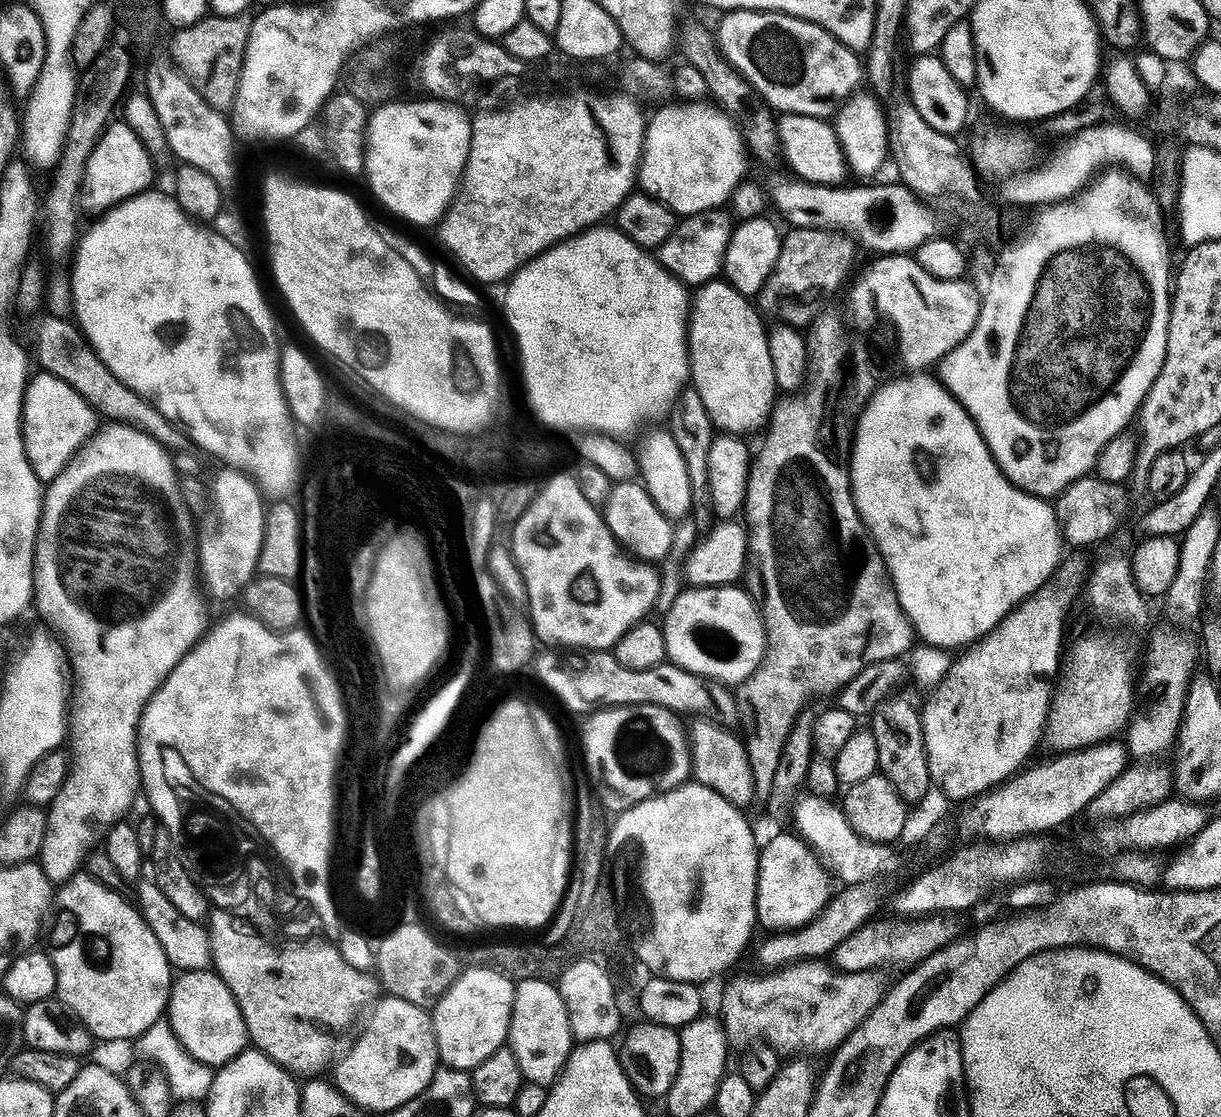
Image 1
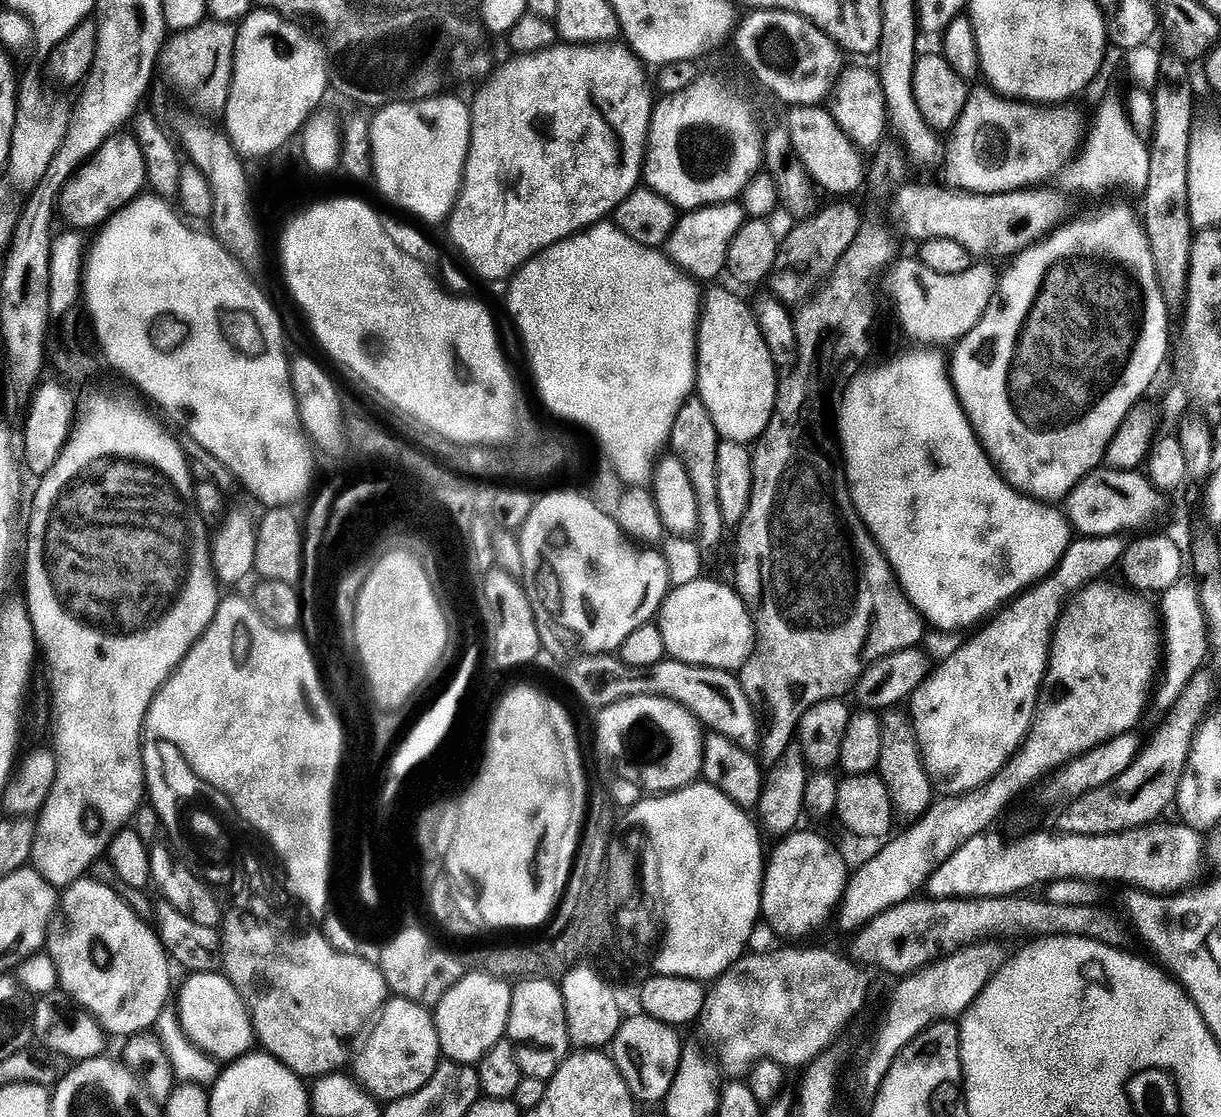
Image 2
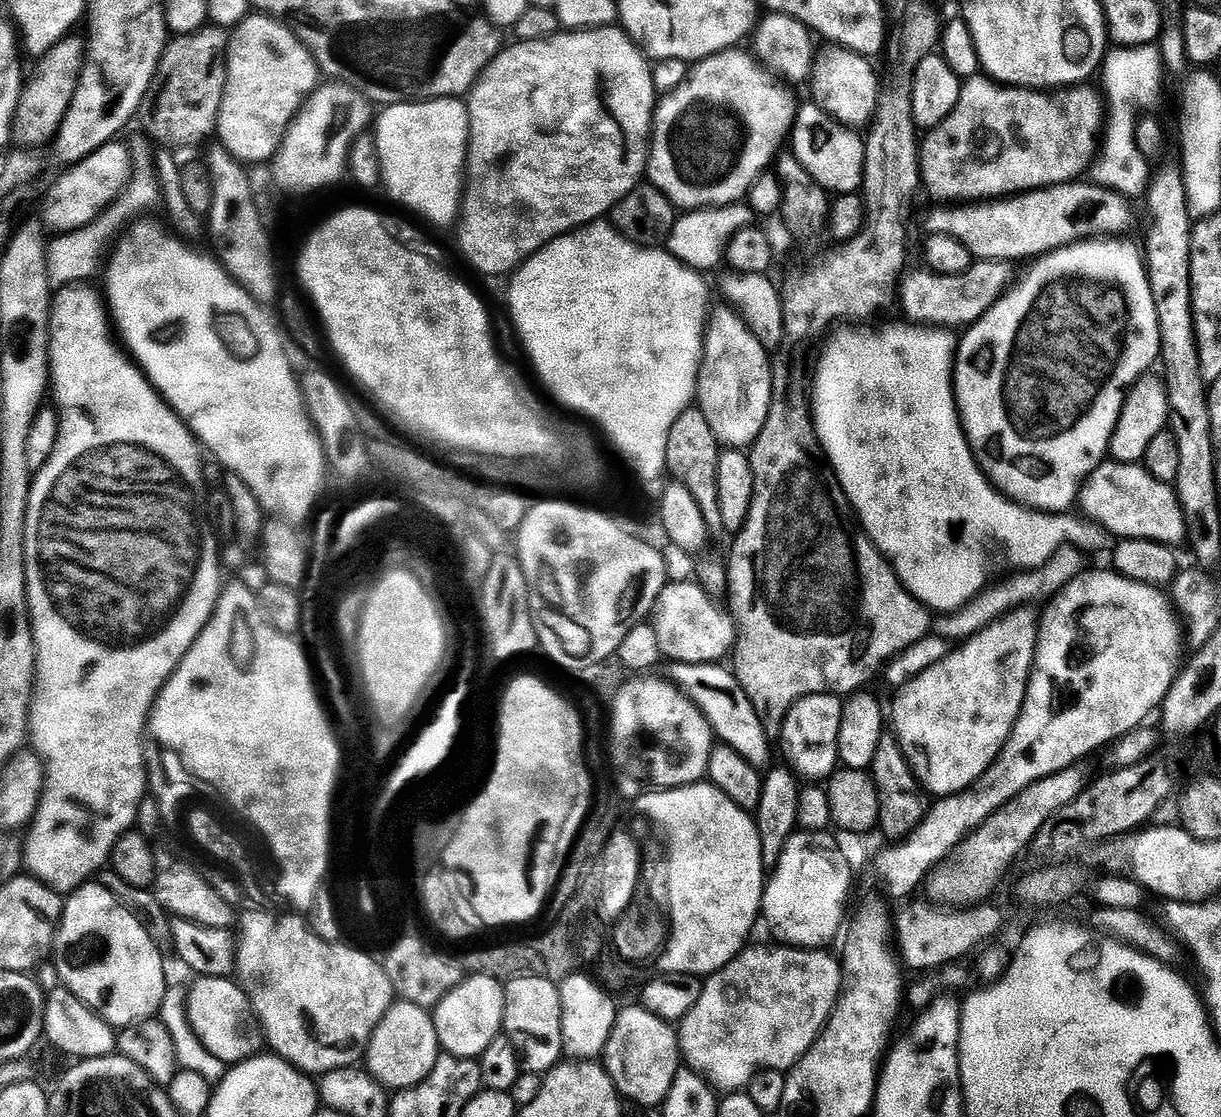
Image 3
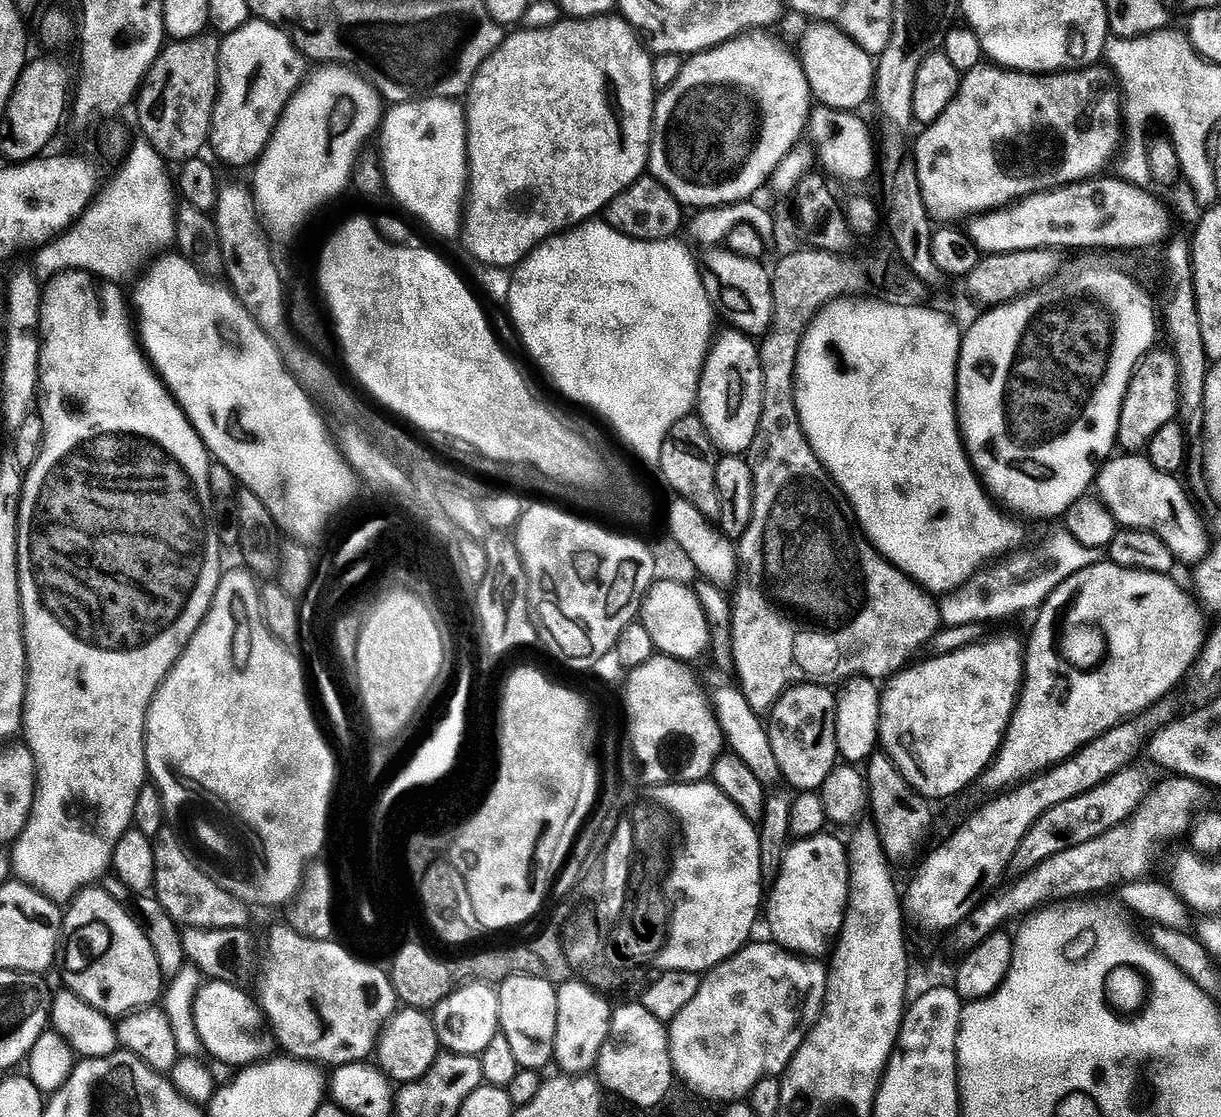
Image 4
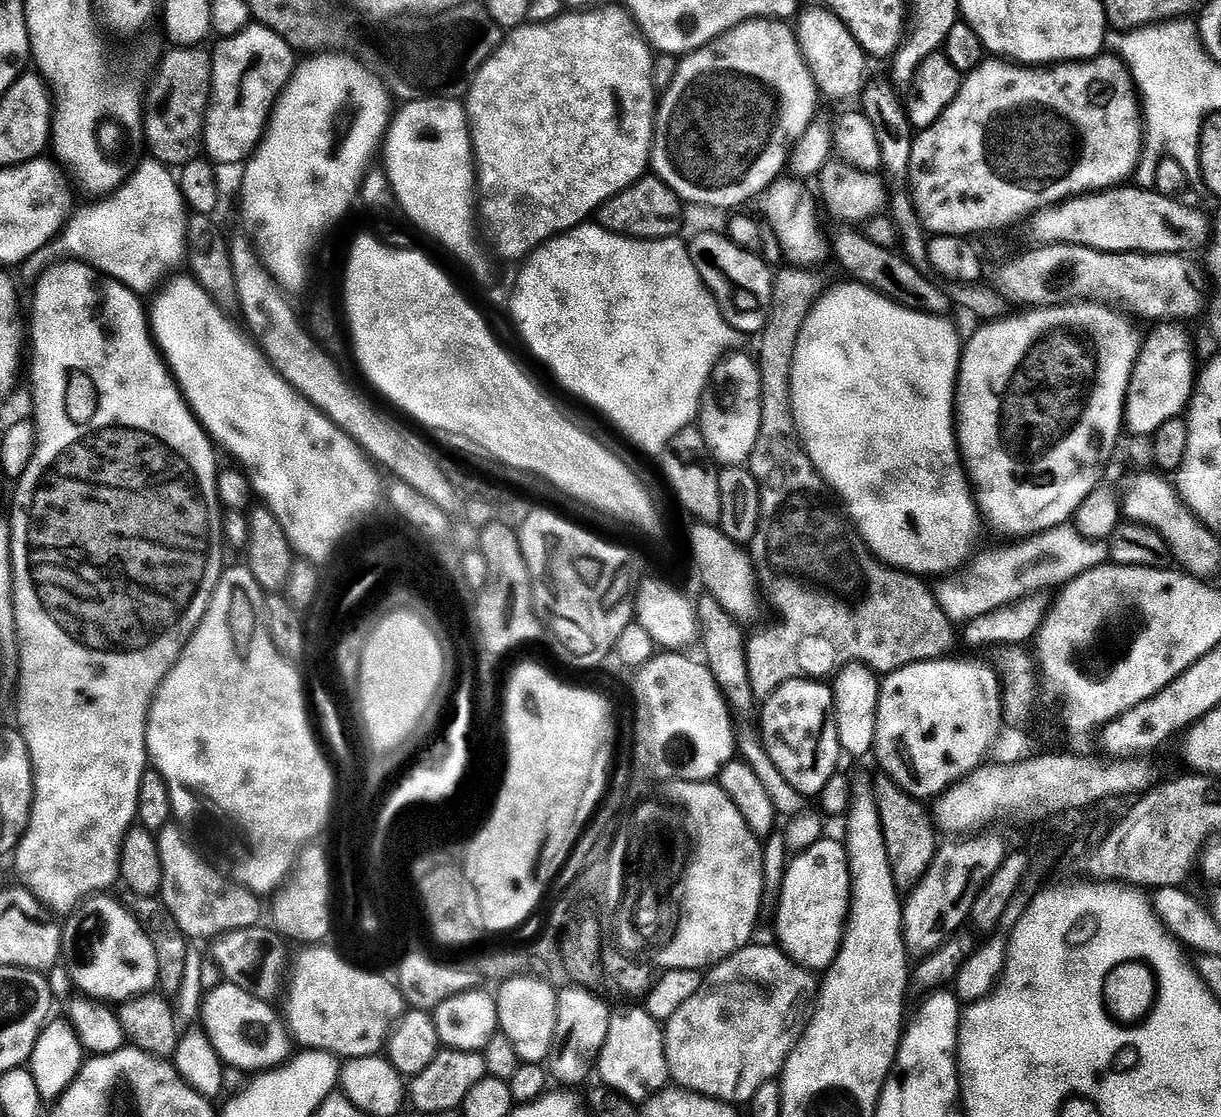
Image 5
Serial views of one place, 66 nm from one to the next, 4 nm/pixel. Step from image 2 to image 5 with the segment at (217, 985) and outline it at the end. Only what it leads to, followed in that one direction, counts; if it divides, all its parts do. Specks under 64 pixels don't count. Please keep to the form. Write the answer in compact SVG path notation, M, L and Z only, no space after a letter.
M220 982L216 989L204 997L202 1009L202 1027L212 1040L216 1052L225 1065L238 1067L245 1074L259 1074L265 1070L281 1067L293 1055L294 1041L282 1019L281 1013L272 1009L267 1000L259 1000L252 992L246 991L227 982Z

